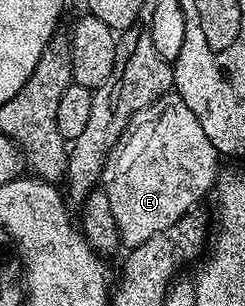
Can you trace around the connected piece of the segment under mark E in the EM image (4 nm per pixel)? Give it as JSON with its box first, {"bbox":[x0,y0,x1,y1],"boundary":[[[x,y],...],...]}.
{"bbox":[100,91,222,249],"boundary":[[[175,91],[159,96],[150,106],[146,106],[146,110],[138,110],[108,155],[104,173],[100,175],[102,191],[110,202],[110,214],[114,214],[121,245],[129,249],[137,248],[142,242],[161,236],[170,226],[174,226],[174,222],[193,211],[199,205],[196,203],[207,192],[209,195],[213,191],[221,171],[220,163],[222,157],[214,142],[206,138],[206,130],[202,130],[198,118],[194,118],[190,111],[190,106],[186,106],[186,102],[182,102]]]}

